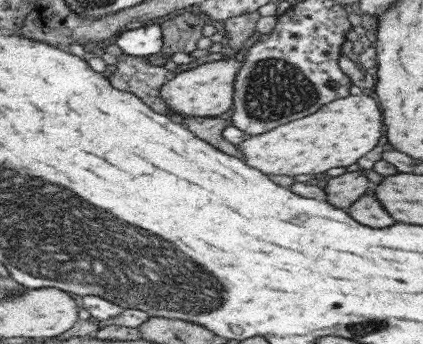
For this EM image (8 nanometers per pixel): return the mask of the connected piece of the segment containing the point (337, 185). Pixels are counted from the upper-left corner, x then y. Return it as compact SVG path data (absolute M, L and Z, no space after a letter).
M362 171L346 172L336 178L329 178L324 186L325 202L346 210L363 196L368 187L368 180Z

